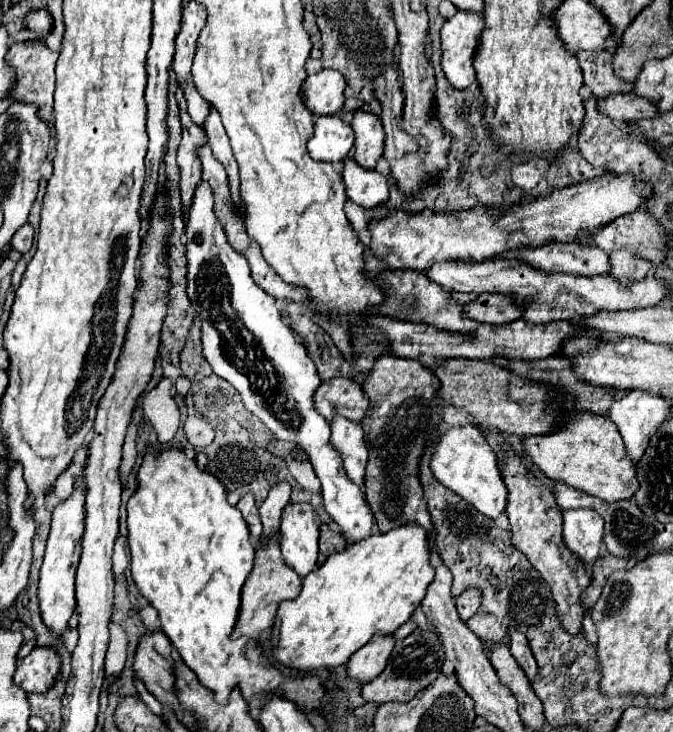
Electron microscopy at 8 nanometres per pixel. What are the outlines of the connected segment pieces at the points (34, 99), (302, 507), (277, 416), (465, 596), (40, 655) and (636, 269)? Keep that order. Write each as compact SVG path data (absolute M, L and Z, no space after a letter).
M22 41L14 43L8 49L8 65L12 65L16 73L16 87L8 95L8 99L18 101L18 103L34 103L40 109L40 117L48 121L50 111L52 111L52 93L54 93L54 65L56 65L58 55L50 51L44 43L36 41Z
M288 503L280 523L282 557L290 569L306 577L316 567L318 557L318 521L312 505Z
M200 181L192 195L192 205L188 211L188 223L186 223L186 257L188 257L188 299L192 303L192 309L202 319L202 349L206 361L212 365L214 373L226 379L236 387L240 393L246 409L260 417L260 421L274 433L276 439L298 443L310 457L310 463L322 483L322 499L326 513L336 523L338 531L346 537L348 545L362 541L372 535L374 515L366 503L364 491L348 479L342 467L342 459L338 451L330 445L330 427L326 419L316 413L312 403L312 393L320 385L320 377L316 373L316 367L312 359L308 357L302 343L296 339L296 335L290 331L290 327L282 321L282 313L276 305L276 299L270 297L264 289L260 289L252 281L250 265L242 253L236 253L226 239L224 227L220 225L216 213L214 213L214 199L212 191L204 181Z
M476 587L464 589L464 593L460 593L456 597L456 609L460 613L460 619L468 621L480 609L480 601L482 601L482 597L480 597L480 591Z
M36 647L18 665L14 673L14 683L26 693L42 693L52 687L60 673L60 659L54 649Z
M616 251L610 255L610 273L614 277L620 277L620 281L624 281L624 285L628 285L628 281L640 281L644 275L648 275L652 271L652 263L636 257L630 251Z

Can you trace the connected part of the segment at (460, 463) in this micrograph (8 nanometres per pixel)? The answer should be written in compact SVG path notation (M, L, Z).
M462 425L462 427L448 427L432 453L430 469L434 477L460 497L464 497L470 505L474 505L480 513L498 519L498 515L506 507L506 495L508 489L502 481L500 469L498 469L498 457L488 445L484 433L476 425Z

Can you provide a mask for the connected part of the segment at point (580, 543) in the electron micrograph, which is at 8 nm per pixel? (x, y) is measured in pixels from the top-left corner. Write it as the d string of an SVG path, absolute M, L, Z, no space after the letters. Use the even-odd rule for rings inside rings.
M570 509L564 513L564 543L584 563L594 565L602 559L604 519L592 509Z

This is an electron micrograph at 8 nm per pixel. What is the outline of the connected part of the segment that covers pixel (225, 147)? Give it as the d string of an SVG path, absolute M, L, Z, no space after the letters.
M210 109L208 123L204 123L204 129L206 129L206 135L208 135L208 145L214 151L214 157L224 165L224 169L228 173L234 207L240 207L240 195L238 195L238 165L236 165L236 159L232 155L228 135L224 133L224 127L222 127L222 121L220 121L220 113L216 113L214 109Z

